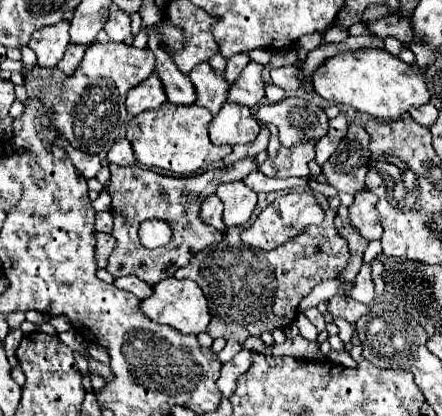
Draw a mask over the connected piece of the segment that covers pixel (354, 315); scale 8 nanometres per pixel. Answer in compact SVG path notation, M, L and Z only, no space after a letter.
M337 293L335 297L331 297L327 309L333 317L343 317L349 323L357 323L357 319L369 311L369 307L365 303L359 303L343 293Z

